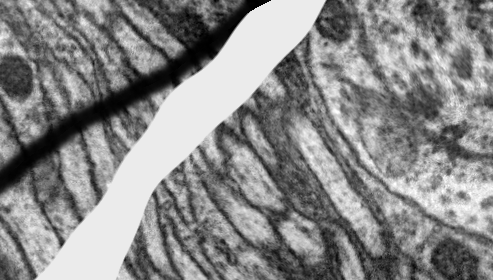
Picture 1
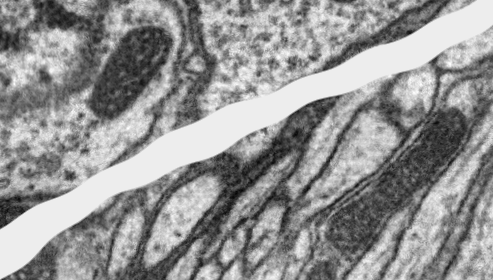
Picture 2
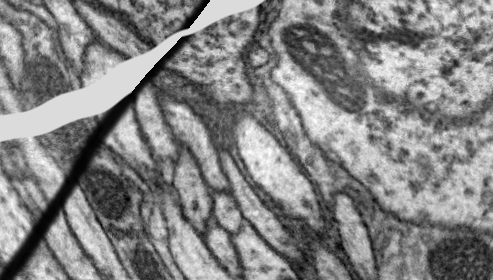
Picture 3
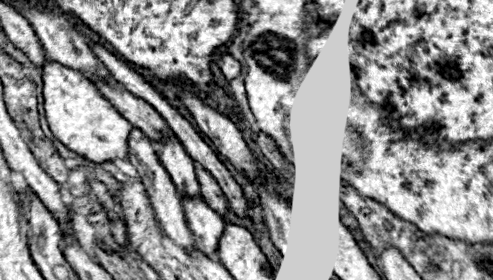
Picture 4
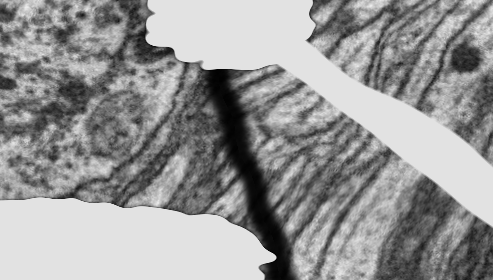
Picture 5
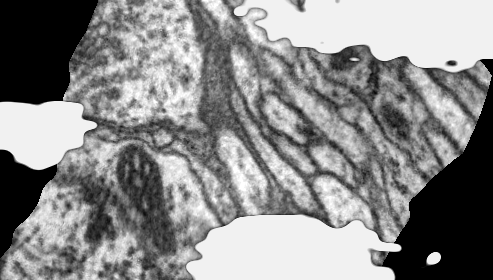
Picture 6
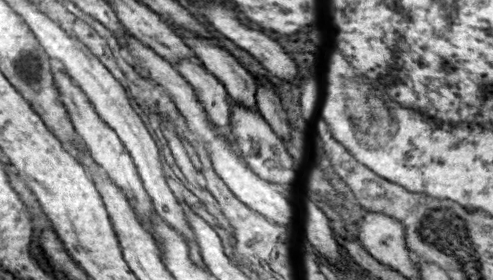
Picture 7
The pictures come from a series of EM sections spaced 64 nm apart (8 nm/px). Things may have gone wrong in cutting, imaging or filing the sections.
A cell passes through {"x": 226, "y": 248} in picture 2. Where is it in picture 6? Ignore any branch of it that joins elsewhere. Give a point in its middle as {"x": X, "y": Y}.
{"x": 295, "y": 155}

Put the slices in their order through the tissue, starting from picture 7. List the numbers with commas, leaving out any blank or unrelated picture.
7, 1, 5, 4, 6, 3, 2

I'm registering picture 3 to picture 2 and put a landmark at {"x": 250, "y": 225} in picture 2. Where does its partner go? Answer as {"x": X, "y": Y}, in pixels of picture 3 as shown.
{"x": 212, "y": 204}

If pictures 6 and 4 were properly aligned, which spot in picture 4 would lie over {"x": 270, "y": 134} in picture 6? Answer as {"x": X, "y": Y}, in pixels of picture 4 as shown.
{"x": 204, "y": 175}

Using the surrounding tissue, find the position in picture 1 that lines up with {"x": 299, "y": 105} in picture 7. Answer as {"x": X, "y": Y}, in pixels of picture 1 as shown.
{"x": 277, "y": 116}

